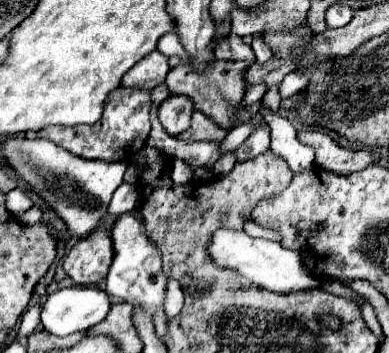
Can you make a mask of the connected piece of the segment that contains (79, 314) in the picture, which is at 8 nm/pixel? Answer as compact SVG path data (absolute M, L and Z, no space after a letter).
M70 286L56 290L48 296L42 306L42 326L54 336L68 336L74 332L90 330L94 324L102 322L110 310L110 298L98 286Z

